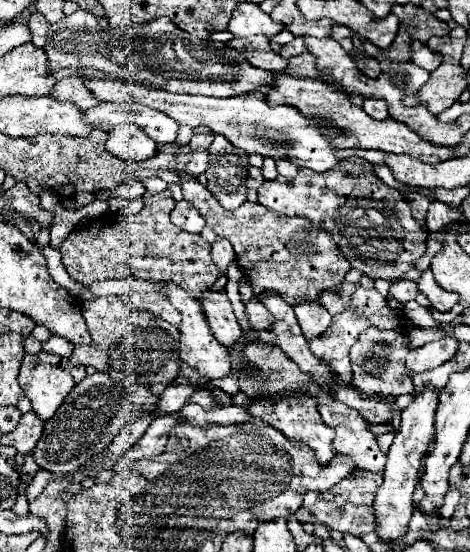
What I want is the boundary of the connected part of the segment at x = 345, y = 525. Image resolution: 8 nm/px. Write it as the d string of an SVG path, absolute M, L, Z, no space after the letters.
M354 470L350 476L346 476L342 482L332 486L332 490L326 490L324 494L308 492L304 494L304 508L316 516L316 520L332 530L340 530L344 534L352 536L364 536L368 532L376 530L376 512L374 512L374 496L380 488L382 476L372 474L366 470Z

